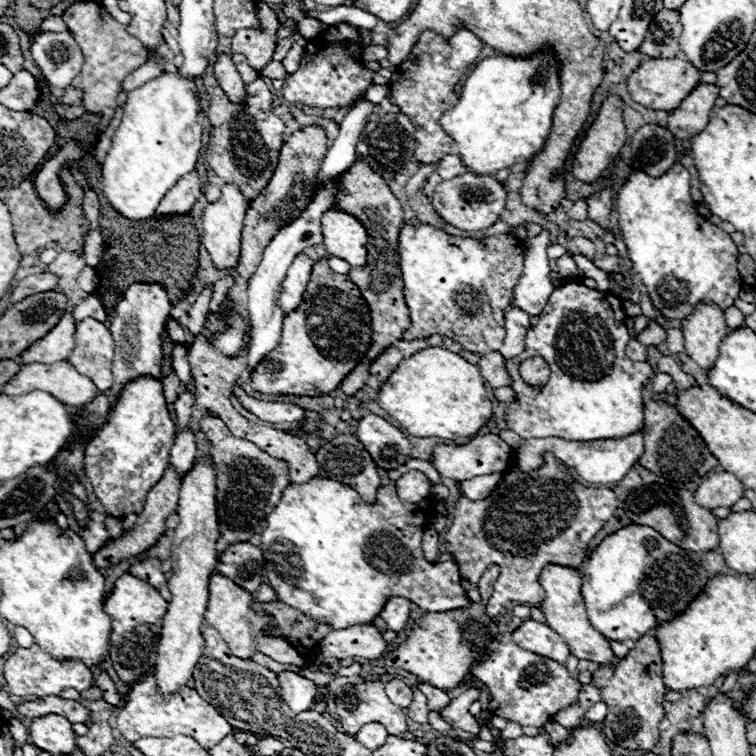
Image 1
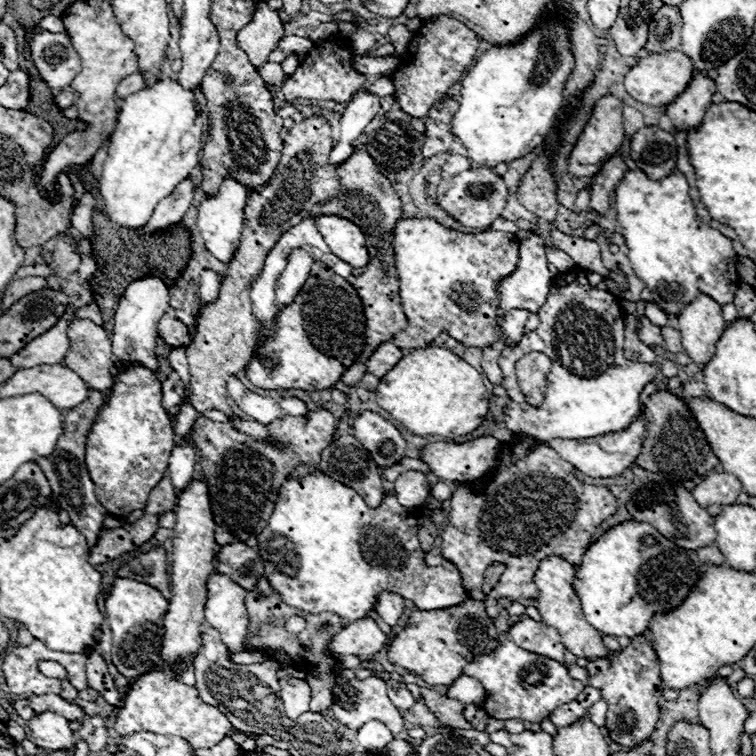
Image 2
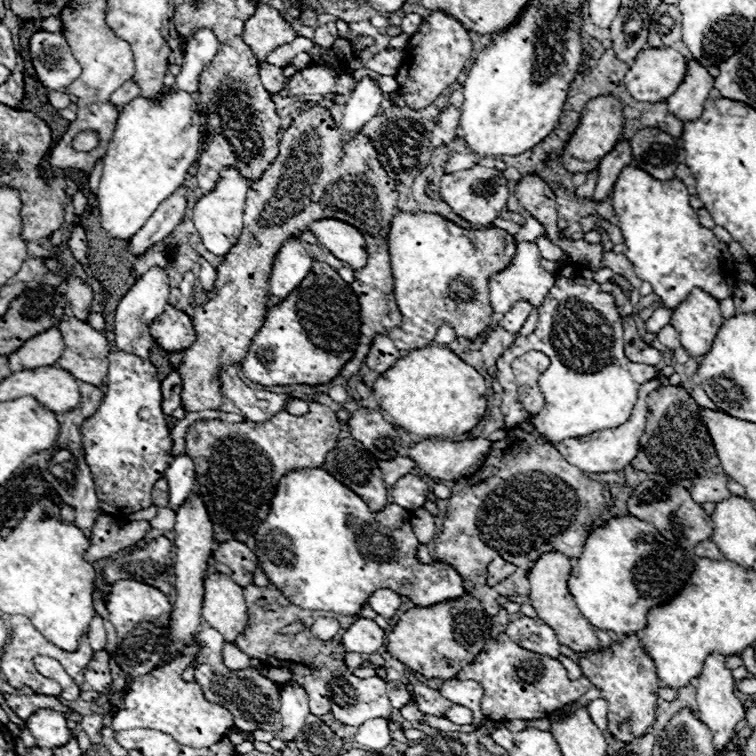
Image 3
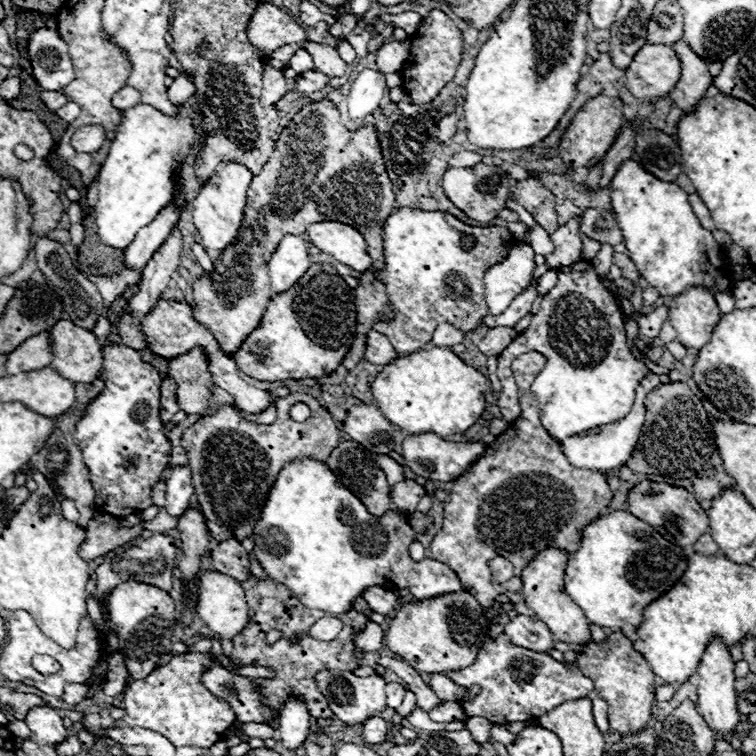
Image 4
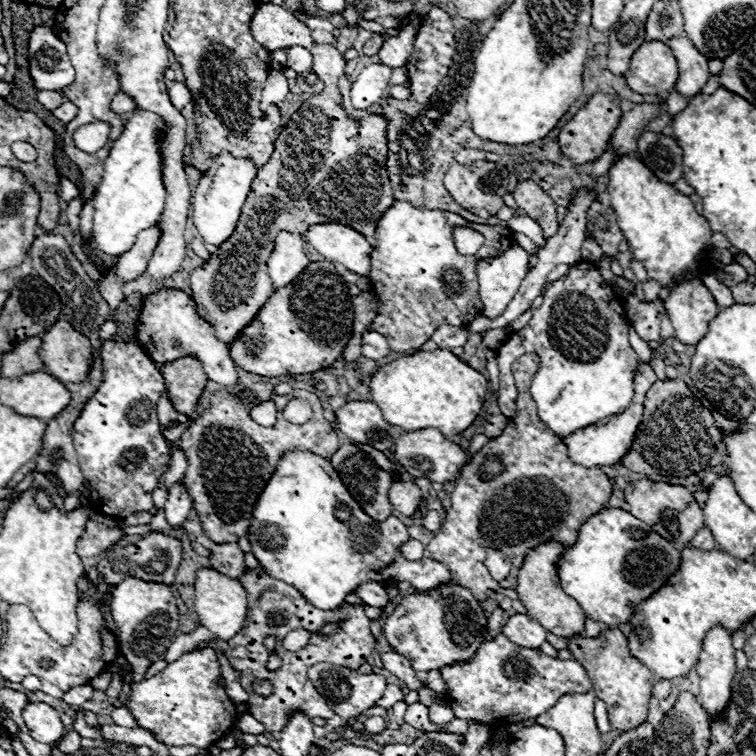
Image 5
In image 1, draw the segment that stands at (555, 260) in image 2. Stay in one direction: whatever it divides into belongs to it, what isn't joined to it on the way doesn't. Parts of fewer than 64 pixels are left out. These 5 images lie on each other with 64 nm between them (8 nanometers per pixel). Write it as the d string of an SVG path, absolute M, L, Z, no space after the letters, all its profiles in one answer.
M570 256L558 258L558 274L564 276L566 280L576 280L580 276L580 272L578 272L578 268Z

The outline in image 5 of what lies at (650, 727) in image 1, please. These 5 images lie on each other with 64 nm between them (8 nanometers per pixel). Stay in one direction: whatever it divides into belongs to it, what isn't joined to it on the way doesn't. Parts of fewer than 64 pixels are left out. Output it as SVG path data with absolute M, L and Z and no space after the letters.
M610 628L602 632L598 638L586 638L586 636L572 638L568 640L568 650L590 676L592 690L596 692L596 696L606 702L612 728L626 732L646 722L648 702L652 698L654 688L654 682L650 680L654 678L654 674L638 658L630 654L628 640L618 628Z

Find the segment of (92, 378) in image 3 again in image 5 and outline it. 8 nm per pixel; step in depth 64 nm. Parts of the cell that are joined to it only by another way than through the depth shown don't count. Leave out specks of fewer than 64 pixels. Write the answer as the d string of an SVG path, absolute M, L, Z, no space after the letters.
M58 320L42 336L40 356L44 360L44 370L62 382L86 380L94 354L92 342L64 320Z

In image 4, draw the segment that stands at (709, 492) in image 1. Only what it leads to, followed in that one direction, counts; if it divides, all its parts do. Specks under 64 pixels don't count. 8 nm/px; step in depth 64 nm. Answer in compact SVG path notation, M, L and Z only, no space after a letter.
M697 477L693 482L692 494L700 502L700 500L712 500L712 498L720 496L722 490L724 488L718 480L709 477Z

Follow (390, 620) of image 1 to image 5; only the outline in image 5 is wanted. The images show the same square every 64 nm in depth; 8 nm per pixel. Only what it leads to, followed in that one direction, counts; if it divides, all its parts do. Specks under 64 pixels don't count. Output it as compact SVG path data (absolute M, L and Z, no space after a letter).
M368 582L368 584L358 586L356 596L360 596L364 600L364 604L380 608L380 610L384 610L384 608L390 606L390 598L388 598L386 588L380 586L380 584L376 584L376 582Z

